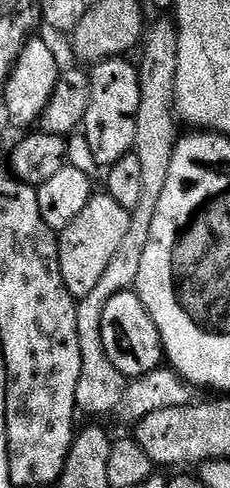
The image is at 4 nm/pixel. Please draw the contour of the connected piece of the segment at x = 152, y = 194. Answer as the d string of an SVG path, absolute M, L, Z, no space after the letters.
M176 20L152 22L143 38L140 50L141 61L137 65L139 75L139 115L135 119L135 143L133 152L139 155L143 174L143 199L139 207L132 210L131 228L123 238L119 251L103 271L103 279L95 286L91 295L77 302L79 319L79 351L83 355L83 371L79 375L77 408L82 414L94 413L101 417L122 408L127 388L127 378L115 368L115 363L107 359L107 347L103 347L103 311L107 302L115 295L132 290L139 279L139 267L143 263L143 251L147 251L147 239L151 239L151 219L155 219L155 207L159 207L159 195L167 184L167 174L171 168L171 155L179 136L177 116L177 76L179 75L179 26Z

